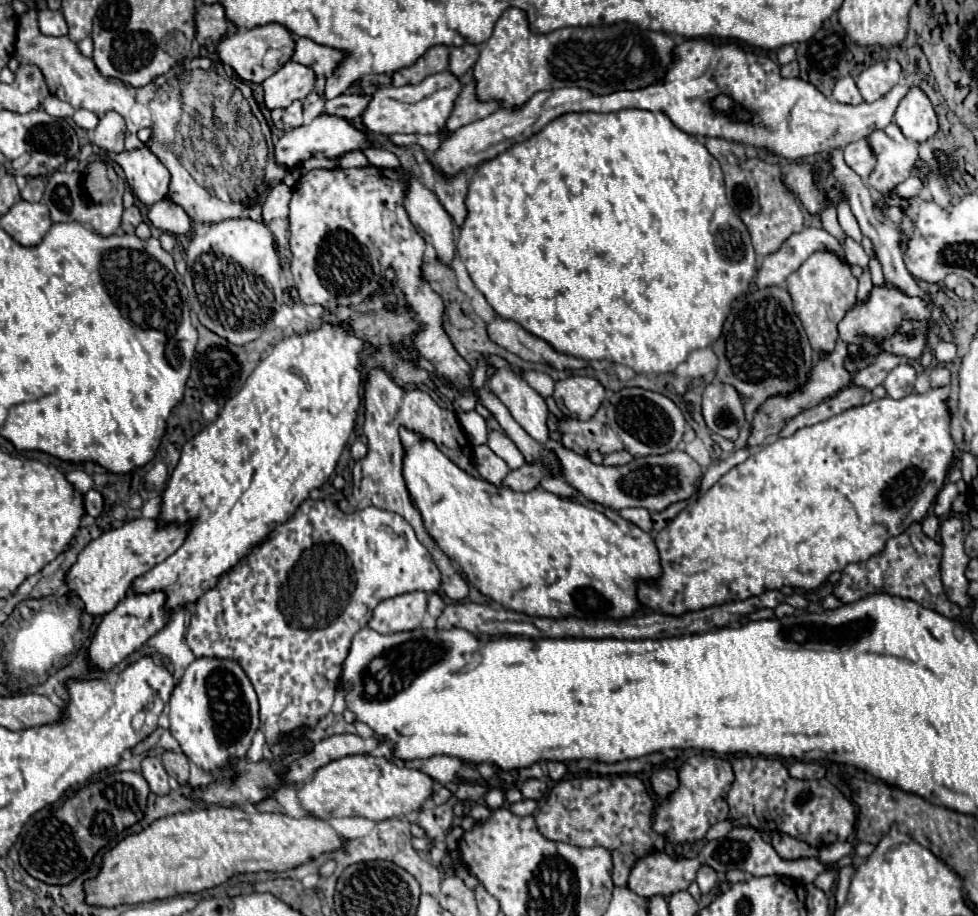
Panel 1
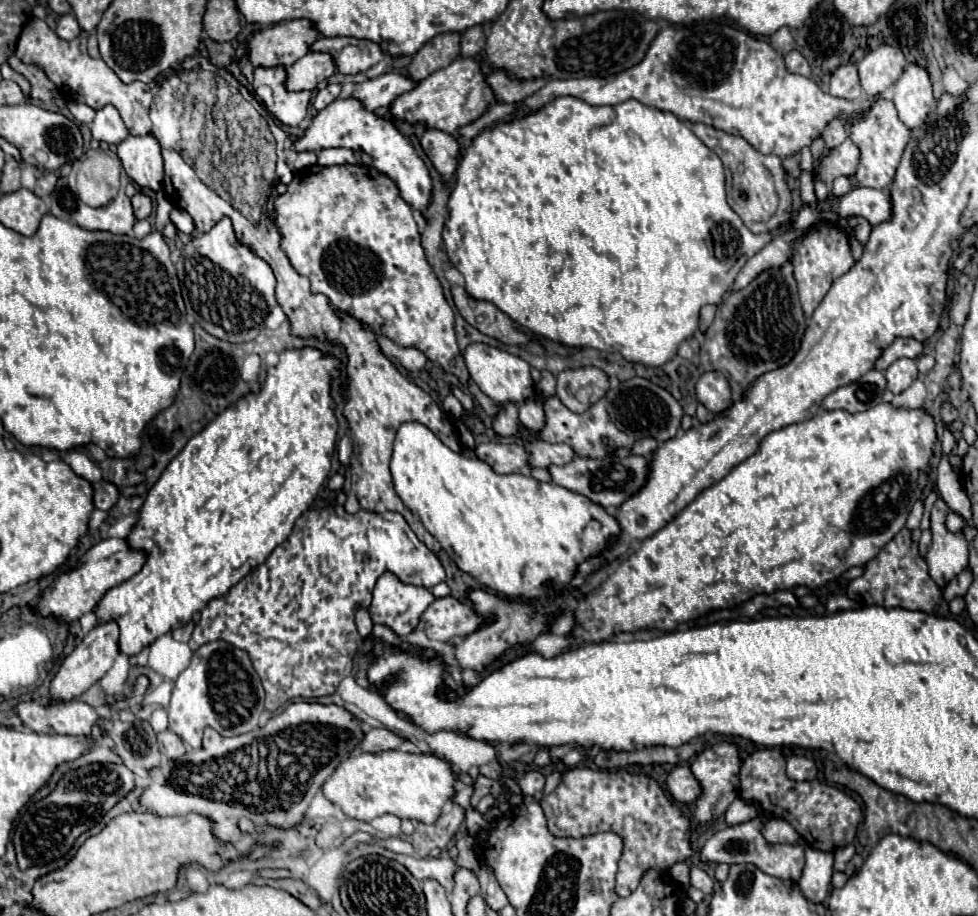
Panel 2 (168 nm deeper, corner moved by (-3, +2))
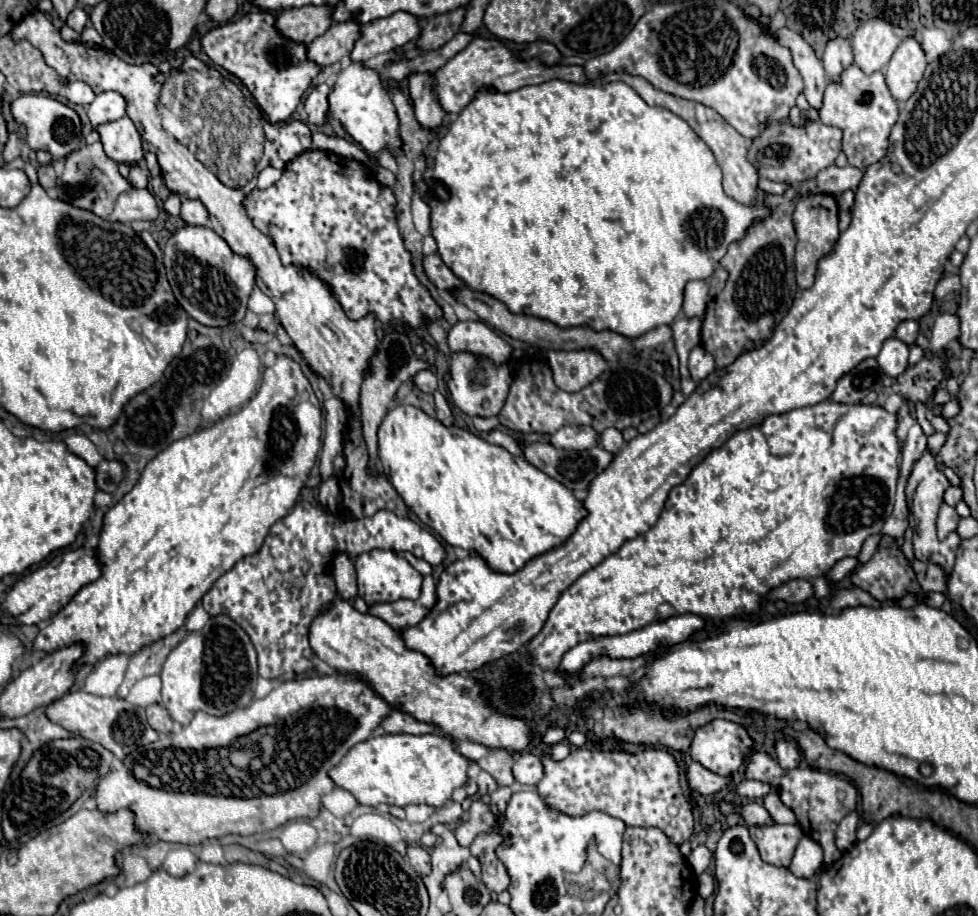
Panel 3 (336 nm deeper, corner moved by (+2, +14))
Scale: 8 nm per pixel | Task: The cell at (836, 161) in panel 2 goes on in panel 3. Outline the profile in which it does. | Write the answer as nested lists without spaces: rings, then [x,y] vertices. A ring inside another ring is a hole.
[[[790,121],[786,123],[774,123],[768,127],[760,137],[756,137],[750,145],[750,161],[760,169],[760,175],[772,181],[786,181],[790,185],[796,185],[796,181],[812,179],[822,169],[830,167],[838,153],[842,151],[842,133],[836,127],[824,125],[820,121],[806,121],[802,127],[792,127]]]

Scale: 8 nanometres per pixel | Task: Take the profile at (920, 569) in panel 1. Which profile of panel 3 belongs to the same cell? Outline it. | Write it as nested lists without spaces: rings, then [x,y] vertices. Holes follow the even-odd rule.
[[[884,535],[884,537],[880,539],[880,545],[878,545],[876,553],[872,555],[872,559],[870,559],[868,563],[864,563],[864,565],[858,565],[858,567],[854,569],[854,573],[850,575],[850,581],[852,581],[856,587],[868,591],[868,593],[870,593],[876,601],[880,601],[880,603],[900,601],[902,597],[910,595],[910,593],[914,593],[914,595],[922,593],[910,561],[908,561],[906,555],[902,553],[902,549],[900,549],[900,545],[896,543],[896,539],[890,537],[890,535]]]

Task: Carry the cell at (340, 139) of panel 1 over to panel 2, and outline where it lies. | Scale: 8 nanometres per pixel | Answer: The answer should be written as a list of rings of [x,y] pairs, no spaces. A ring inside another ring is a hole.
[[[355,97],[335,99],[321,113],[315,115],[311,127],[293,145],[295,151],[321,151],[329,147],[347,147],[363,153],[363,165],[373,165],[373,169],[385,173],[393,179],[401,191],[401,197],[415,209],[423,211],[431,201],[431,177],[423,159],[415,153],[409,139],[393,125],[393,121],[367,111]]]

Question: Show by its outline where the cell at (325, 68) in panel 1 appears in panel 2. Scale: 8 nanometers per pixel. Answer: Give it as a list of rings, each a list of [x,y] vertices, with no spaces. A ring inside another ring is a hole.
[[[321,37],[311,51],[329,53],[335,59],[337,69],[345,75],[365,73],[385,57],[385,51],[377,43],[355,37]]]

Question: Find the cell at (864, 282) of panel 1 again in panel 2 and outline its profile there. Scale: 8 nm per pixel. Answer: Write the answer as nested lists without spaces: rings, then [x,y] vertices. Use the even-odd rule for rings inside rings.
[[[851,217],[851,219],[847,219],[847,223],[855,231],[855,237],[859,239],[859,243],[865,245],[869,239],[869,233],[871,233],[869,221],[865,221],[865,217]]]

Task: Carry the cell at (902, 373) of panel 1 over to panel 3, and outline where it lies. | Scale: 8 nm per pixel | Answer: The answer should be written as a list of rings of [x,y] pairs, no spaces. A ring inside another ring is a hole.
[[[890,337],[888,341],[884,341],[876,361],[888,377],[898,377],[908,367],[908,345],[904,345],[896,337]]]

